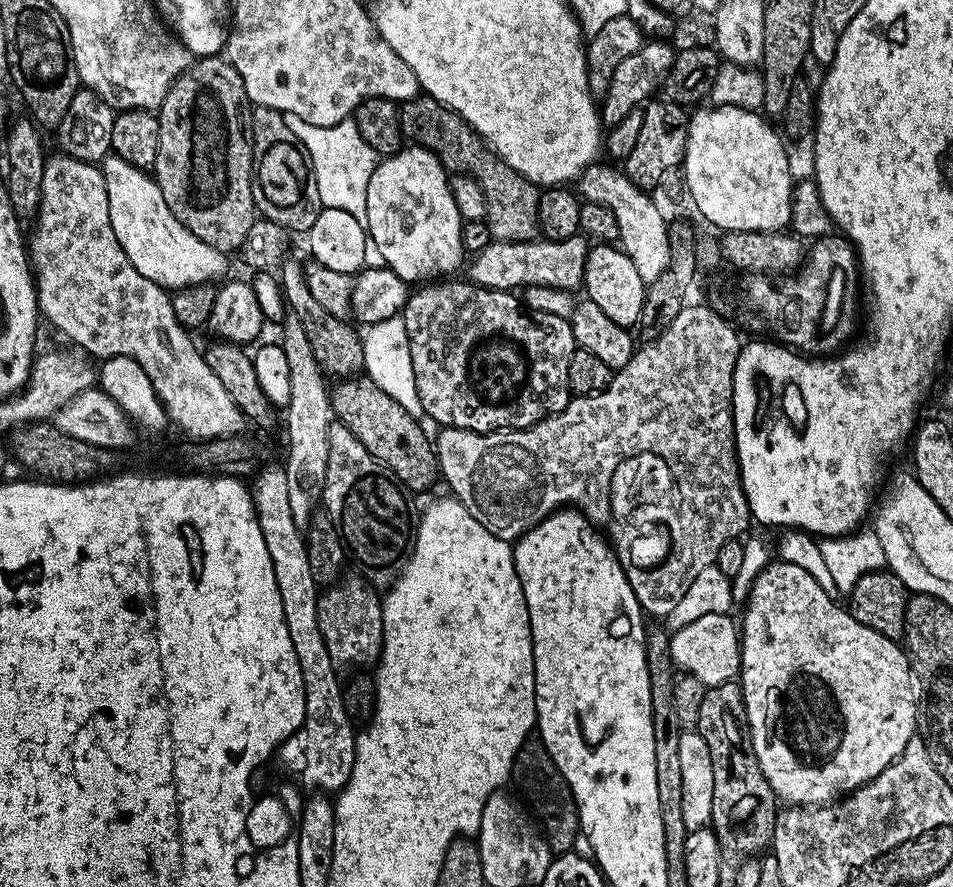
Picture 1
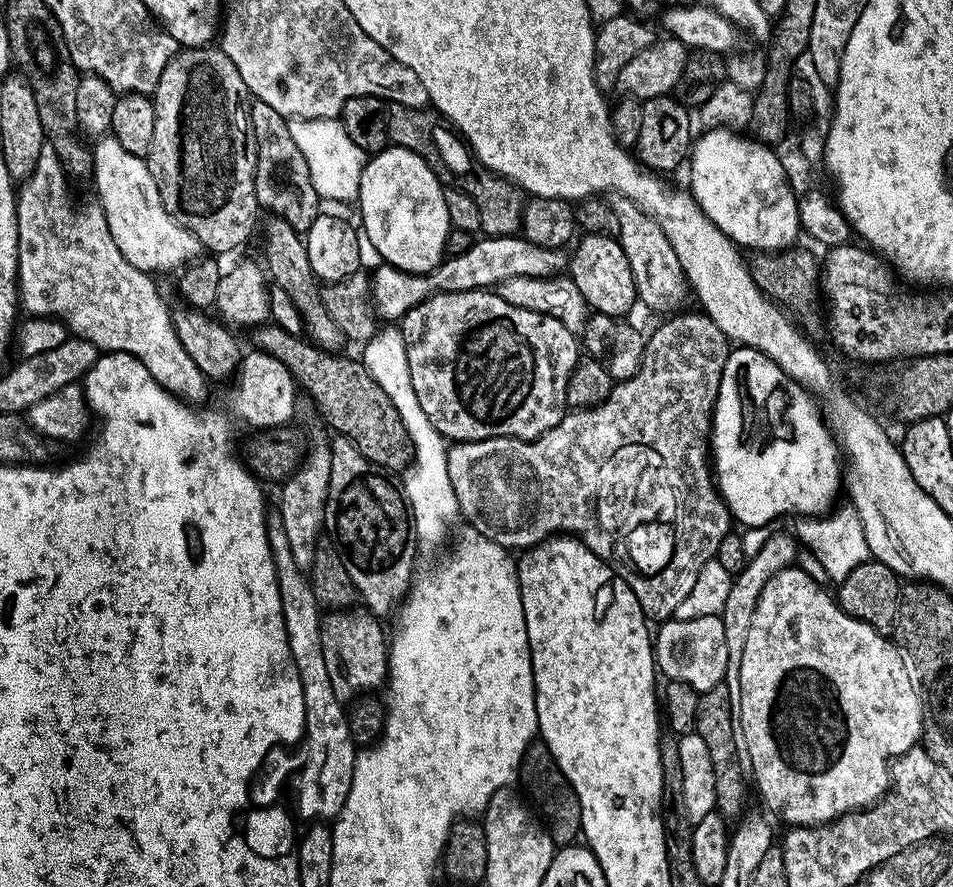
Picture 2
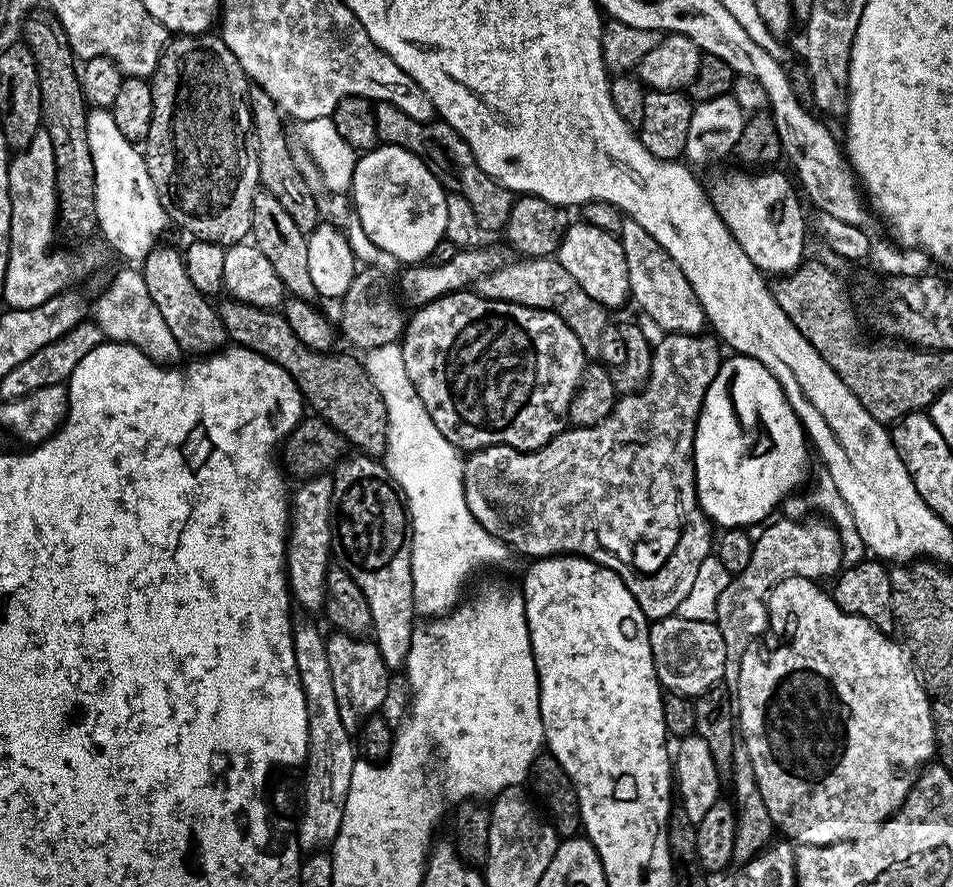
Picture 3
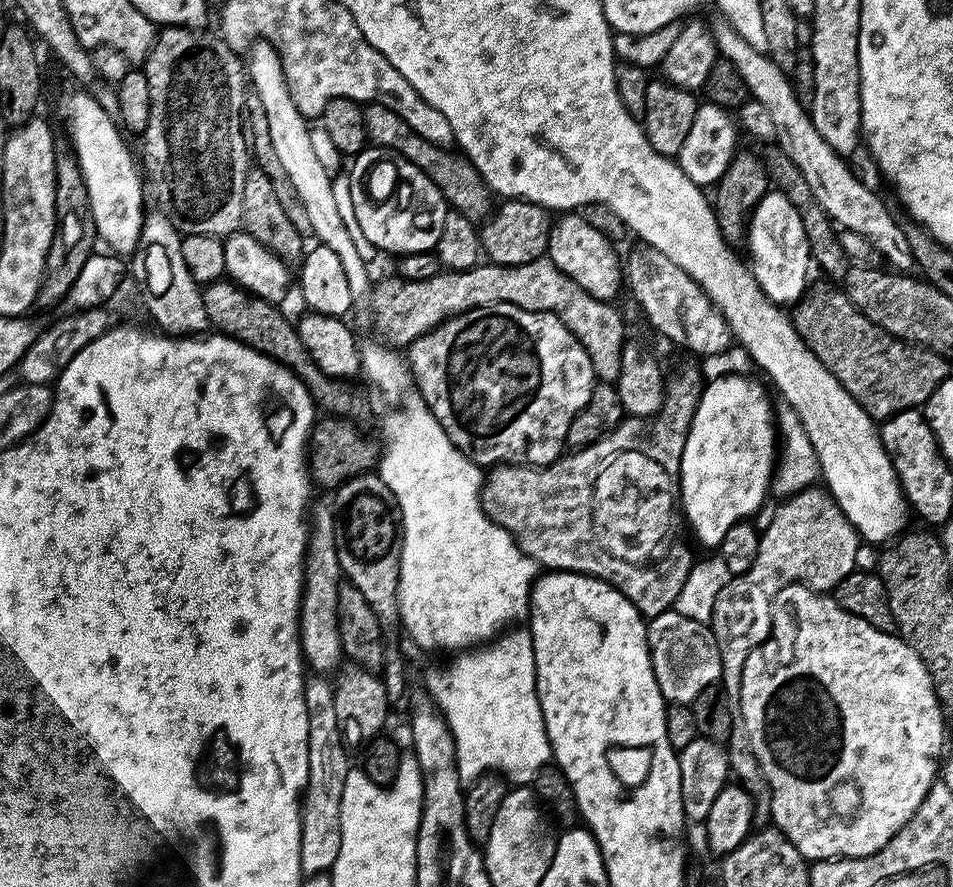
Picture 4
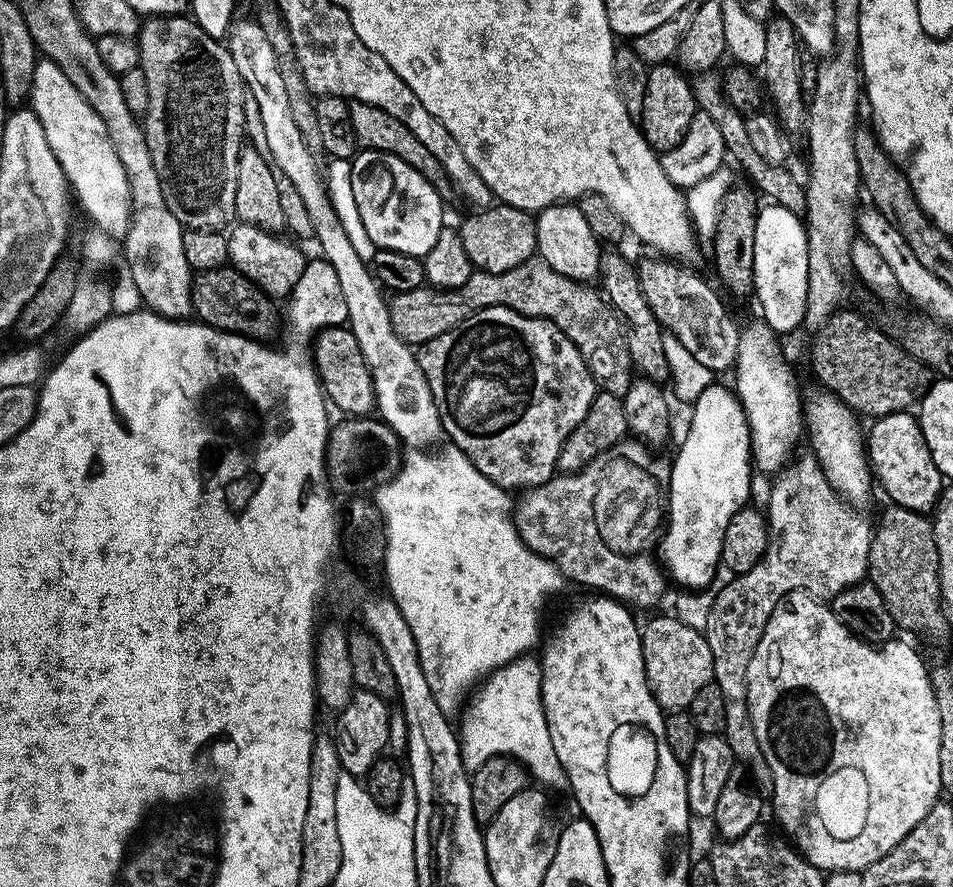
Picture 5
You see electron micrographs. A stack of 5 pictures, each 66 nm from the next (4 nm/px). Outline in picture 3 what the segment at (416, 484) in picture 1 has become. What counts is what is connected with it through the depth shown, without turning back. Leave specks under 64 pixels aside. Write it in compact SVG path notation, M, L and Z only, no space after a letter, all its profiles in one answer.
M231 298L219 305L220 321L233 345L263 356L269 364L277 364L285 376L294 378L304 403L321 420L327 420L349 445L373 458L383 457L386 447L384 399L368 376L363 363L352 356L336 356L310 350L298 342L298 334L290 330L283 311L255 308Z

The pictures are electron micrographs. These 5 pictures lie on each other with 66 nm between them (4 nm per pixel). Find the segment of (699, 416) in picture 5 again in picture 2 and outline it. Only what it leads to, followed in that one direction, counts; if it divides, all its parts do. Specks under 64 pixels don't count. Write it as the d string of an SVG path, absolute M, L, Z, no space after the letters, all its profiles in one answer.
M733 347L726 358L726 366L722 370L722 382L718 386L716 409L712 411L710 460L714 465L714 483L719 491L721 500L728 507L733 521L737 525L745 524L748 528L760 528L763 524L770 523L775 516L784 516L787 512L800 512L796 514L803 514L808 518L815 517L817 514L827 513L837 503L837 501L835 502L836 495L839 492L841 495L842 492L842 449L834 439L833 433L830 431L813 393L809 392L804 385L797 384L795 380L791 380L765 352L759 352L753 348Z

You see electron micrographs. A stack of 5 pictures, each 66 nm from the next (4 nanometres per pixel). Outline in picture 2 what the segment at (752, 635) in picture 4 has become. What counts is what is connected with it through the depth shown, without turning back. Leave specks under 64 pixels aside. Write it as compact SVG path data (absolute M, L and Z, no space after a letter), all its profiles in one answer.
M780 532L777 536L770 537L757 552L753 551L751 553L748 565L732 581L732 589L730 590L730 594L728 594L722 613L722 619L726 626L726 650L728 651L727 679L729 681L739 681L740 663L742 662L742 654L744 653L744 639L750 630L750 622L754 618L756 603L762 594L762 586L766 586L766 582L770 582L770 578L774 578L774 574L778 574L783 568L793 567L797 563L797 541L789 533L788 536L786 533Z

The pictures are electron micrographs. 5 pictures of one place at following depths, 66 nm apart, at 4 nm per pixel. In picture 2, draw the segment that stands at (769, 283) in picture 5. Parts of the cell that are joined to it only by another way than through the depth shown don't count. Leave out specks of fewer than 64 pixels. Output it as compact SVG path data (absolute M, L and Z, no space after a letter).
M709 128L695 137L690 149L692 164L692 185L690 191L698 206L726 234L733 244L745 249L776 252L788 250L797 243L796 235L801 235L800 205L798 196L792 193L792 184L788 181L788 172L784 164L775 156L769 145L755 139L743 140L739 131L731 128Z

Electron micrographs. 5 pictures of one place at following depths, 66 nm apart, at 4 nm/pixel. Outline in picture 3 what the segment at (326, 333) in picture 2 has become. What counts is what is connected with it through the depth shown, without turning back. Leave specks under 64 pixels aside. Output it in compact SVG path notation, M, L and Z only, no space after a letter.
M259 190L253 198L252 231L251 243L256 245L258 250L274 266L274 274L282 278L282 286L288 296L297 296L303 300L315 301L317 299L314 290L314 282L310 282L310 265L306 262L306 250L308 249L308 236L286 214L282 202L274 198L274 194Z

